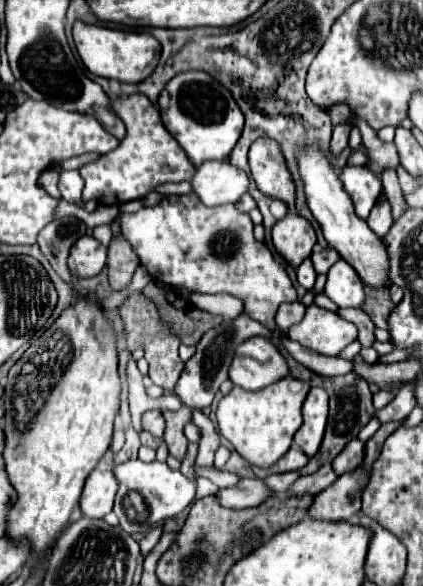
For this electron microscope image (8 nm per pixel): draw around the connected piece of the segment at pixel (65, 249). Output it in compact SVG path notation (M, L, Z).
M63 217L63 219L55 219L49 225L45 225L37 237L37 243L43 255L49 259L51 267L59 273L59 277L65 279L67 283L71 281L71 273L67 269L69 251L73 243L85 235L85 231L87 231L87 225L81 219Z

